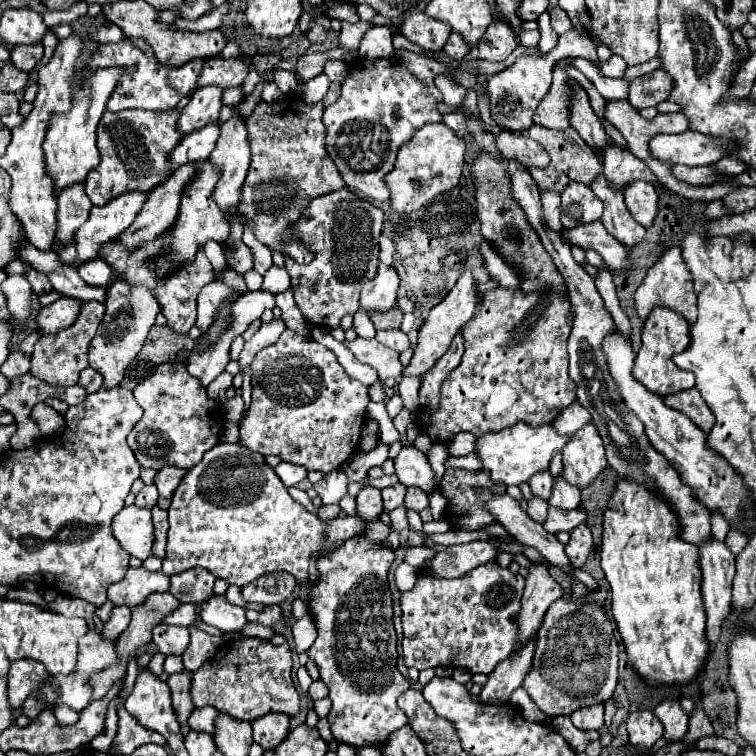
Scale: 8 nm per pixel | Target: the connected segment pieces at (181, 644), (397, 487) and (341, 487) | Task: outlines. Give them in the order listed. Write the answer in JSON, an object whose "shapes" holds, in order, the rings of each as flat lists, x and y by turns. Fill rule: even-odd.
{"shapes":[[[158,624,152,630,152,642,162,654,182,654,188,648,188,628]],[[400,482,382,490,382,500,384,500,384,512,386,514,390,514,394,508,404,504,404,492,406,492,406,488]],[[338,468,324,474,324,478,314,484,314,490,322,498,322,504,338,504,346,494,346,486,348,486,346,474]]]}

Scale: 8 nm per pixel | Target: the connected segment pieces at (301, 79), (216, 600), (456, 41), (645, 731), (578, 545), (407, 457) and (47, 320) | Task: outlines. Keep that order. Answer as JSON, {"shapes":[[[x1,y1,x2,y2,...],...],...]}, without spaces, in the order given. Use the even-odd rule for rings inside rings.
{"shapes":[[[334,48,334,50,328,50,328,52,306,52,304,56,298,58,296,62,296,68,294,68,294,74,296,74,296,82,298,84,304,84,308,82,310,78,322,74,322,68,324,68,324,62,326,60,340,60,340,48]],[[212,594,200,604,202,622,218,628,220,632,240,632,246,620,246,608,234,606,224,594]],[[450,34,448,42,446,42,446,46,444,46,444,54,446,54,448,58,460,62,460,60,464,60,464,56,466,56,468,52,470,52,470,50,468,50,468,44,462,42,460,34]],[[638,710,628,716,630,744,638,750,650,750,664,734,662,722,650,710]],[[580,524,570,532,570,540,566,544,566,550,568,550,568,556,572,558,572,564,576,568,582,568,586,564,592,546,594,546,592,532,586,524]],[[404,446,394,460,396,474,404,486,420,486,424,492,434,490,434,472,426,460,426,456,414,448]],[[60,298,50,306,44,306,38,316,36,316,36,324,38,324,38,332,42,336,46,334,56,334,62,332,66,328,70,328,76,320,76,314,80,310,80,302,76,302,74,298]]]}

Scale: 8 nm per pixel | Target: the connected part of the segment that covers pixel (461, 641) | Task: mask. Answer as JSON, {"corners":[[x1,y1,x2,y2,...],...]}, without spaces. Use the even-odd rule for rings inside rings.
{"corners":[[488,562,488,566,478,566,466,572,462,578,440,578,428,572,420,572,412,590,400,594,400,610,402,610,402,656,404,664,416,666,418,670,438,668,438,666,462,666,472,674,484,672,490,674,498,662,502,662,516,646,518,638,518,622,520,600,524,592,524,578,520,574,512,574,508,568,500,568,496,562]]}

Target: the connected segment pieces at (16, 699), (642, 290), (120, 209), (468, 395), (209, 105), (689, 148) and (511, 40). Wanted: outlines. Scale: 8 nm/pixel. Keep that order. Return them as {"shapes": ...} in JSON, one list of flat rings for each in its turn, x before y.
{"shapes":[[[24,658,10,664,8,670,8,704,12,710,18,710,24,700,36,690,36,684,48,678,44,664]],[[678,246,668,248,660,260,648,270,644,282,638,286,636,294,634,294,634,306,636,306,636,314,642,322,646,322,646,318,650,316,650,312,654,308,670,308,680,312,688,324,696,322,696,296,692,292,692,276,686,270,686,262,682,258,682,250]],[[132,190,112,198,104,206,94,206,90,218,76,230,80,264,98,256,98,246,118,238,138,216,150,192]],[[492,288,492,290,488,290,486,294,484,294,484,298,482,298,482,302,480,302,480,310,474,314,474,318,472,320,468,320,464,326,462,326,462,334,464,334,464,354,462,354,462,362,452,370,452,374,444,380,444,384,442,384,442,400,440,400,440,410,438,412,422,412,422,408,420,408,420,414,422,414,422,420,418,422,418,428,422,426,422,430,432,438,432,440,444,440,444,442,450,442,458,432,462,432,462,430,468,430,468,432,472,432,474,436,480,436,480,434,484,434,486,430,502,430,502,428,508,428,508,426,514,426,516,422,526,422,528,426,544,426,544,424,550,424,566,406,570,406,574,400,576,400,576,386,574,386,574,382,572,382,572,378,568,376,568,350,566,350,566,340,568,340,568,336,570,336,570,330,572,330,572,308,570,308,570,304,568,304,568,298,556,298,556,294,524,294,522,290,500,290,500,288]],[[204,86,202,90,196,90,196,94,190,96,190,102,186,104,186,108,182,110,176,128,180,134,190,134,202,126,206,126,208,122,216,120,222,108,222,98,220,98,222,90,214,88,214,86]],[[686,130,680,134,656,134,648,142,650,156,684,166,706,166,724,156,724,150,714,138,706,138,700,132]],[[500,20,488,26,484,38,480,40,480,46,472,52,476,58,484,58,490,62,502,62,512,54,516,46,518,46,516,36,512,34,512,30,508,30,508,24]]]}

